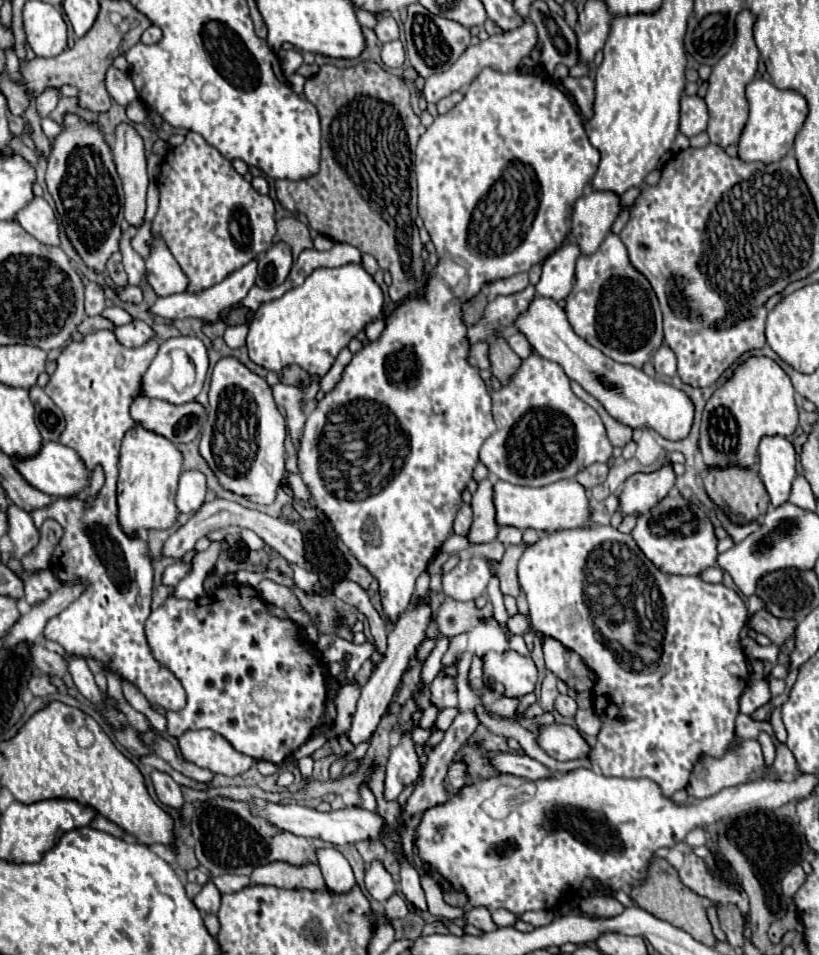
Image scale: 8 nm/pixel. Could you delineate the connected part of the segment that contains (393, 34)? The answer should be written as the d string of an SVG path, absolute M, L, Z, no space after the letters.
M380 16L376 26L374 26L374 32L376 36L380 38L380 42L390 42L390 40L396 40L400 30L398 30L398 22L392 18L392 16Z

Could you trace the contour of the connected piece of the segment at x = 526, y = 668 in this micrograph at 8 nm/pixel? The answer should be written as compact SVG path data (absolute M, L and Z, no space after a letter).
M508 650L504 654L488 652L482 660L484 664L484 676L480 680L472 682L474 690L482 690L488 686L490 674L504 684L506 696L524 696L528 692L534 692L536 686L536 666L530 658L520 656L514 650Z

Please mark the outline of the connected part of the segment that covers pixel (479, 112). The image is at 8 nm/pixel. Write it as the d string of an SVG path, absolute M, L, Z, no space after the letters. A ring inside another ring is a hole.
M484 68L478 78L464 90L462 102L458 102L450 112L444 116L438 116L430 128L420 136L418 148L416 148L416 182L418 182L418 212L424 220L424 226L438 250L440 264L434 268L432 278L426 286L426 296L422 300L404 300L390 316L386 330L382 332L380 340L370 342L364 346L362 352L354 354L352 362L346 366L346 372L342 374L342 380L338 382L338 388L334 392L326 394L324 400L318 402L316 410L308 416L306 426L304 426L304 438L302 446L298 450L298 466L302 472L302 478L312 490L314 504L320 512L324 512L326 520L338 534L340 542L348 546L348 550L372 572L374 578L380 582L380 596L382 596L382 606L384 606L384 618L390 624L396 624L400 614L406 612L412 600L414 592L414 582L416 578L428 568L428 562L432 556L438 552L442 542L452 534L452 522L458 510L458 504L462 502L460 492L466 488L466 482L472 478L472 470L478 464L478 452L480 446L488 436L496 432L496 424L492 420L490 412L490 396L488 388L484 386L478 368L472 368L466 364L466 352L468 352L468 342L466 342L466 326L460 320L460 304L464 300L470 300L476 296L482 288L484 282L506 278L518 272L528 272L530 266L540 264L554 252L570 232L570 212L574 202L584 194L584 186L592 180L596 168L598 168L600 154L598 150L588 142L588 136L582 128L582 118L576 112L574 104L568 100L568 96L558 90L554 84L550 84L540 72L534 74L520 74L520 72L494 72L490 68ZM368 516L374 522L374 534L370 536L366 532L368 528Z

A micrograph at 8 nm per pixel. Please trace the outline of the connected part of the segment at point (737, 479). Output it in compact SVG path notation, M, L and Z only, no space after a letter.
M710 468L704 472L704 486L706 486L710 500L736 524L750 524L758 520L760 516L764 516L770 508L768 492L756 468L750 468L750 472L746 472L744 468L728 468L728 470Z

